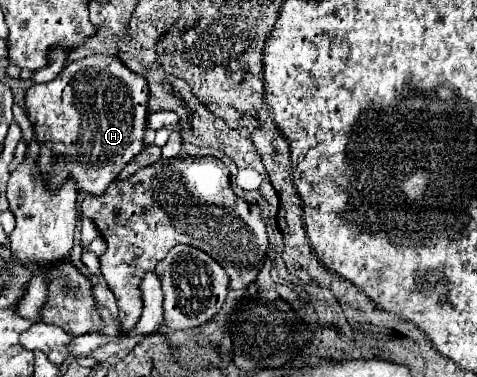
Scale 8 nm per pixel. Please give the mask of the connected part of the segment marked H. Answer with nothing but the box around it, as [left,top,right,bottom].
[26,54,148,196]

